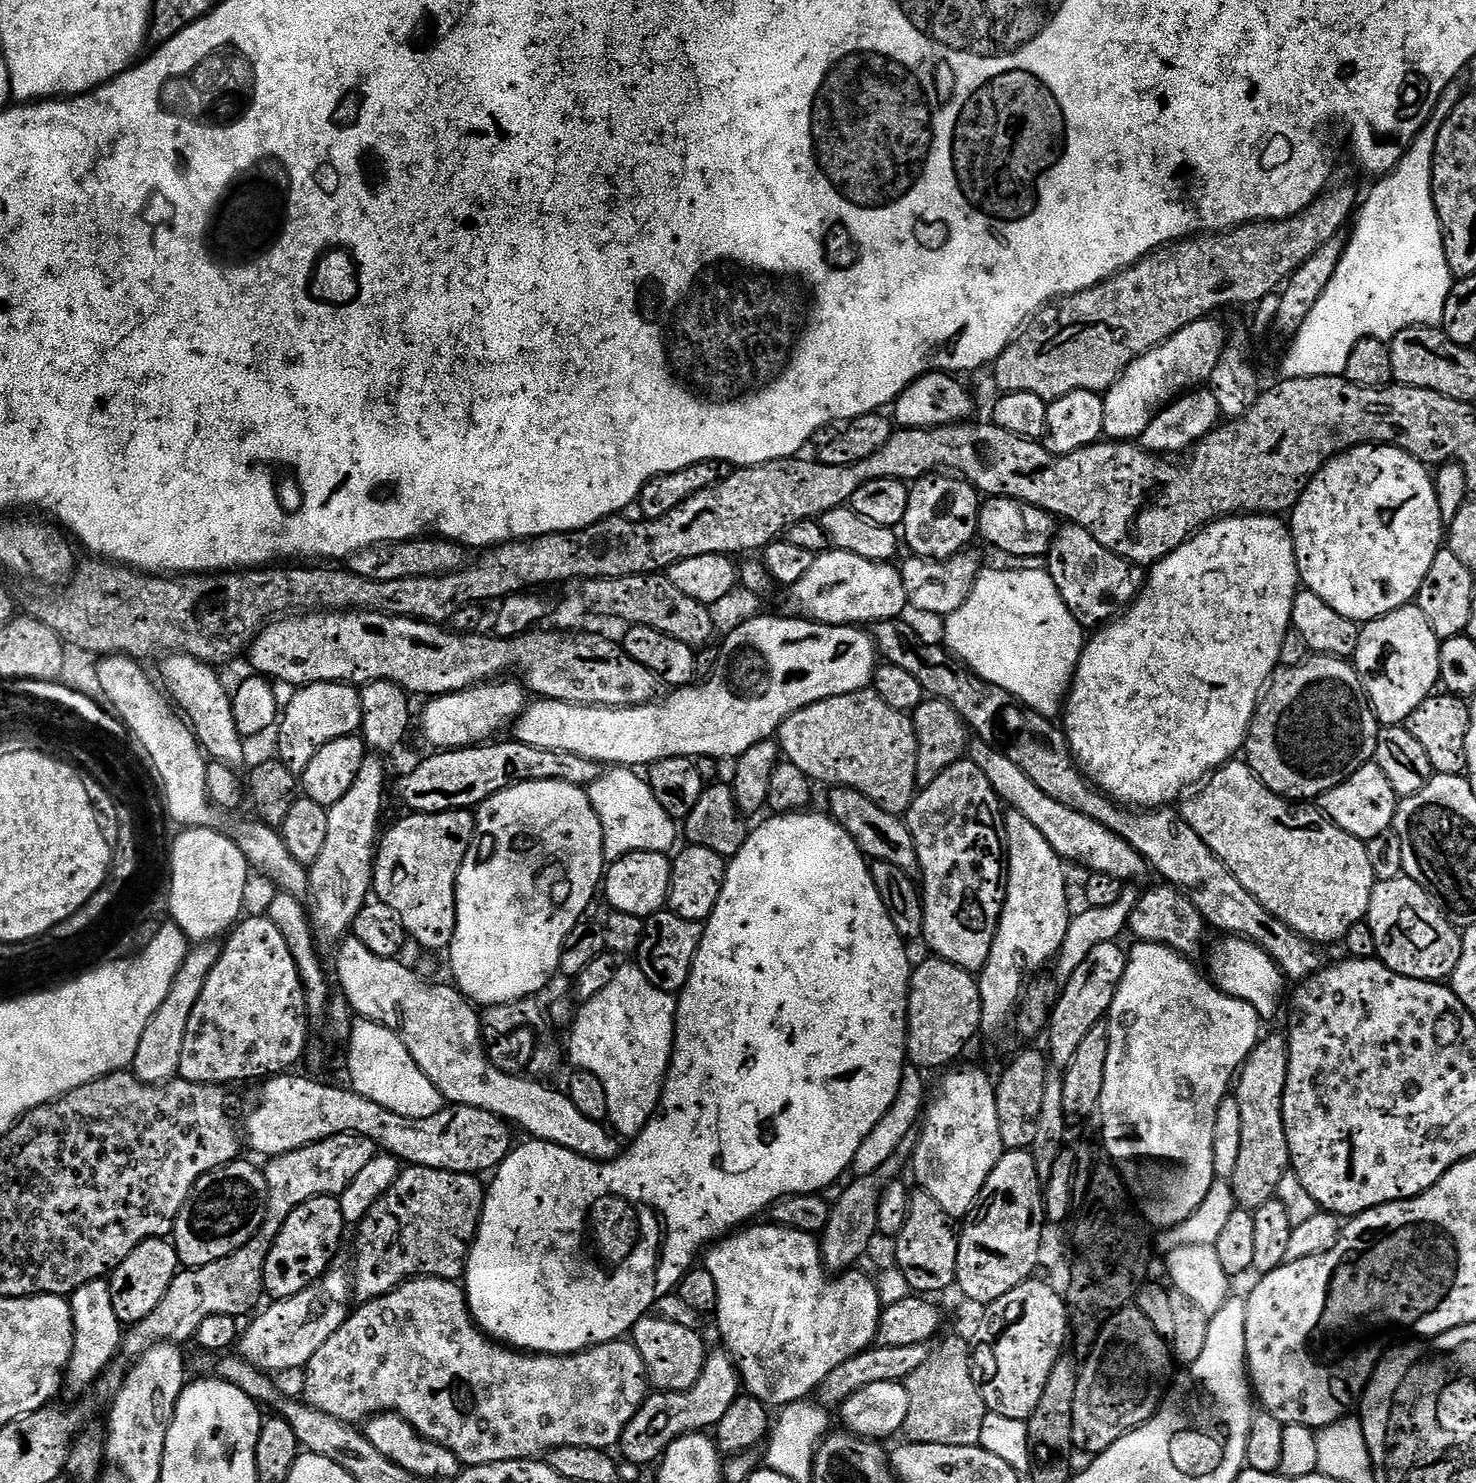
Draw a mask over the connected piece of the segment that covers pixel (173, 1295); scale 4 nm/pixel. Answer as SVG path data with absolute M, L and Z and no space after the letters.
M347 1132L341 1136L331 1136L320 1140L317 1144L302 1146L298 1150L290 1150L281 1156L271 1157L265 1163L268 1165L263 1165L262 1168L268 1197L266 1198L264 1221L254 1234L254 1238L250 1238L250 1242L246 1242L246 1246L234 1250L234 1254L230 1254L226 1258L218 1258L218 1262L210 1262L210 1266L184 1268L177 1272L174 1282L170 1282L170 1290L166 1290L166 1298L162 1298L162 1302L158 1302L156 1309L145 1320L135 1325L134 1332L136 1332L137 1338L144 1340L143 1342L171 1342L180 1346L183 1345L183 1340L191 1341L195 1337L198 1326L202 1324L202 1318L210 1318L214 1314L243 1318L259 1302L260 1296L265 1295L266 1258L270 1258L270 1250L274 1246L282 1226L286 1226L286 1218L290 1218L290 1214L294 1214L294 1210L298 1210L298 1206L302 1206L302 1202L310 1202L310 1198L340 1197L346 1190L346 1186L350 1186L350 1182L354 1182L354 1178L358 1178L359 1172L376 1155L378 1155L377 1146L374 1142L370 1142L370 1138L352 1136Z

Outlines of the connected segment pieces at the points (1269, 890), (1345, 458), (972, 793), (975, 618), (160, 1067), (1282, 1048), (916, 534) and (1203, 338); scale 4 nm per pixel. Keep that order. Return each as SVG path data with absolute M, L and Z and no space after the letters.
M1233 758L1223 768L1217 768L1200 790L1201 792L1193 800L1185 799L1183 801L1183 804L1185 803L1184 808L1182 807L1184 821L1194 830L1194 834L1198 834L1198 838L1202 838L1202 842L1206 842L1208 849L1224 863L1226 870L1230 870L1230 874L1234 874L1234 878L1238 878L1238 882L1242 882L1242 886L1246 886L1246 890L1250 890L1250 894L1254 894L1257 902L1274 918L1281 920L1290 931L1297 932L1299 936L1306 937L1317 946L1323 946L1323 944L1332 944L1335 940L1342 939L1359 920L1361 923L1367 917L1370 894L1378 881L1374 870L1371 868L1370 854L1365 841L1359 840L1356 836L1351 836L1349 832L1332 823L1320 811L1319 807L1309 806L1304 802L1289 802L1283 796L1274 794L1256 777L1252 767L1240 758Z
M1363 444L1357 448L1351 448L1349 452L1338 454L1322 466L1312 476L1312 481L1306 486L1304 493L1298 498L1296 507L1291 509L1290 531L1294 542L1294 554L1296 565L1300 571L1301 585L1307 591L1318 594L1326 606L1338 610L1342 618L1350 618L1357 622L1376 620L1380 616L1390 614L1394 610L1403 608L1405 604L1413 603L1422 586L1422 578L1426 578L1434 558L1441 550L1446 540L1446 527L1443 524L1442 514L1439 513L1438 494L1435 493L1435 479L1433 473L1425 465L1421 464L1410 454L1406 454L1397 448L1391 448L1389 444Z
M961 758L958 762L954 762L948 767L946 770L942 770L942 774L938 774L938 778L934 778L934 782L930 782L930 786L926 786L925 788L919 789L916 793L916 799L912 801L912 805L908 808L906 813L906 823L908 829L910 830L910 834L912 835L914 842L914 850L916 851L916 868L918 869L918 873L920 872L920 876L918 875L918 891L920 893L920 904L923 906L922 910L922 940L923 943L928 943L928 948L933 957L945 960L946 962L950 962L954 966L958 966L959 968L965 968L967 972L971 972L973 974L979 974L980 971L986 966L986 962L990 958L990 946L994 942L994 938L996 937L996 931L998 930L998 922L1000 921L1000 915L1002 914L1002 910L1004 909L1004 899L1006 898L1006 886L1008 885L1006 879L1006 845L1004 843L1004 818L1005 813L1003 811L1000 812L1000 808L1002 809L1002 801L999 796L996 795L996 791L992 789L990 786L990 782L986 778L986 774L982 774L982 770L978 770L978 766L974 763L973 760L969 760L967 758Z
M988 568L972 582L972 592L943 621L949 652L986 682L1010 693L1027 708L1049 718L1061 715L1086 643L1086 629L1062 602L1054 578L1040 568Z
M196 946L189 951L170 986L170 994L166 994L166 1002L158 1006L154 1018L150 1018L146 1030L142 1030L142 1042L138 1042L138 1050L130 1065L131 1071L142 1082L164 1084L179 1073L186 1022L190 1022L194 1002L198 1002L198 994L202 994L202 986L206 986L206 978L210 978L210 970L214 970L221 953L219 947L208 947L212 946Z
M1268 1036L1257 1043L1256 1048L1244 1063L1234 1084L1234 1095L1238 1102L1238 1110L1242 1110L1242 1152L1238 1154L1238 1166L1234 1166L1234 1174L1230 1181L1232 1196L1241 1208L1255 1210L1266 1206L1266 1202L1277 1199L1276 1191L1283 1176L1290 1170L1288 1143L1282 1118L1282 1098L1286 1074L1288 1073L1288 1045L1285 1037Z
M933 474L923 476L908 488L908 505L902 525L902 540L908 543L913 557L924 560L948 560L969 547L968 543L978 536L978 529L982 523L982 496L969 480L956 474Z
M1205 318L1178 330L1178 334L1151 348L1121 371L1120 377L1102 396L1104 436L1109 441L1135 441L1163 408L1189 390L1199 389L1203 380L1205 383L1212 377L1226 339L1225 329L1213 322L1213 319Z

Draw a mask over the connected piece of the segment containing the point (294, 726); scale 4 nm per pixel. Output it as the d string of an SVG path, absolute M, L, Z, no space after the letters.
M305 684L297 687L289 704L282 708L288 728L281 727L279 759L297 774L303 773L311 759L328 743L355 736L361 731L363 702L361 693L350 684Z

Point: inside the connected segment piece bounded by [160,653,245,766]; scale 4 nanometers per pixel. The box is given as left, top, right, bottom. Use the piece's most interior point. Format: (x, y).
(195, 685)

